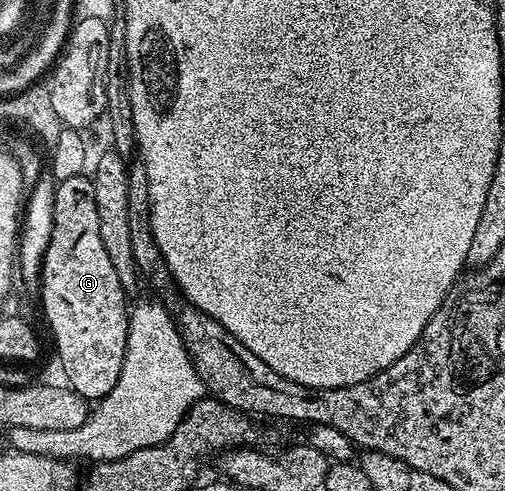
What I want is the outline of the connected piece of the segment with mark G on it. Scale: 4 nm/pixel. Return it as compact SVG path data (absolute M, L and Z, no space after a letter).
M87 174L59 180L54 197L53 232L45 251L42 282L38 297L44 302L44 315L56 342L56 355L64 370L67 386L77 395L89 401L106 398L110 389L118 385L118 373L122 373L122 361L126 357L126 337L130 303L124 300L126 289L110 261L110 253L102 246L98 230L98 205L94 205L94 185Z

